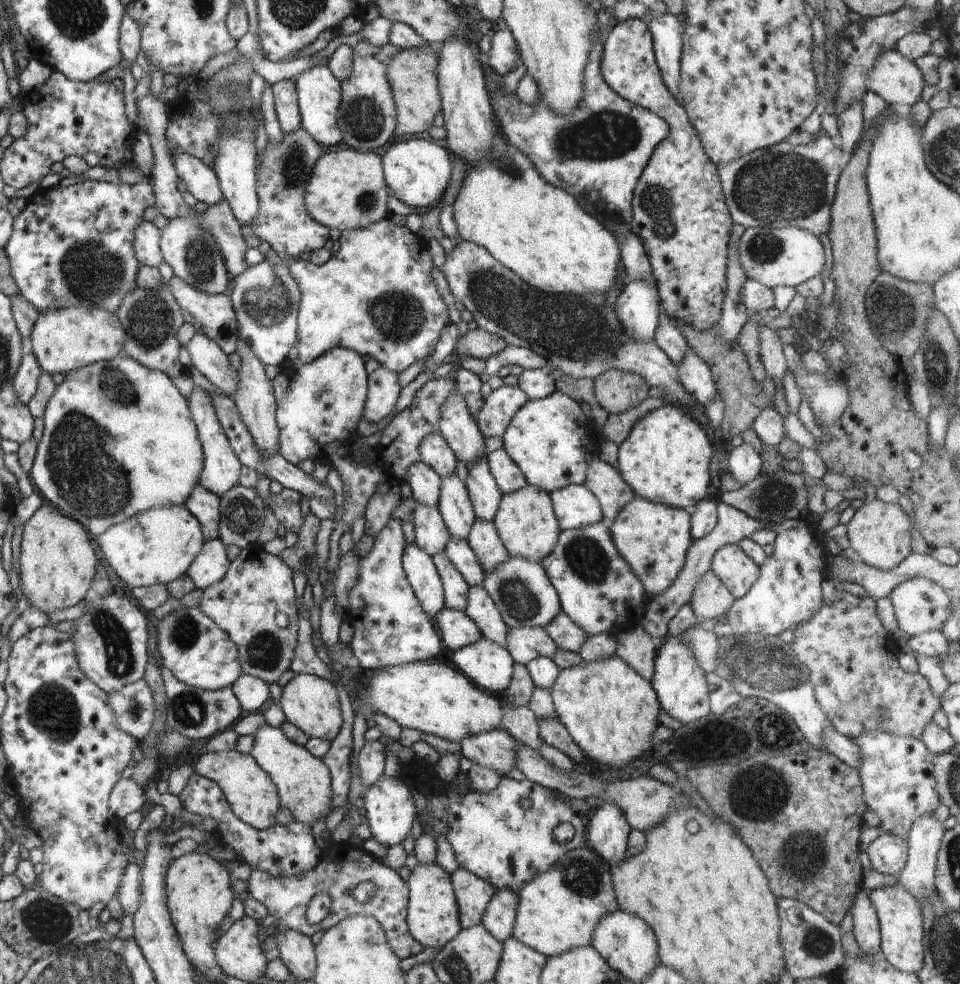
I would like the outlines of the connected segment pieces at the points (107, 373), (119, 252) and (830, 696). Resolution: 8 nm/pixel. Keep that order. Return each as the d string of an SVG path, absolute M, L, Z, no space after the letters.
M124 354L117 355L114 359L102 360L86 367L81 367L77 371L64 374L64 382L56 385L56 389L44 414L44 436L37 444L37 452L32 469L28 474L31 482L38 487L42 493L42 498L51 503L59 512L68 516L71 520L86 524L86 529L94 536L103 534L112 524L131 518L140 512L153 507L182 505L191 494L193 487L199 482L199 475L203 468L203 449L198 439L197 429L191 418L187 406L187 400L182 397L182 392L176 389L172 380L166 374L158 370L151 370L139 364L134 358Z
M150 176L146 179L134 185L86 180L68 188L54 186L32 194L26 208L13 221L10 239L4 248L19 294L39 312L90 304L116 313L122 300L137 287L140 264L132 244L133 231L144 220L144 210L155 203Z
M836 592L832 604L823 604L809 619L799 623L792 632L794 643L789 644L794 655L806 666L815 700L824 715L842 736L856 740L864 730L880 730L904 738L919 739L924 728L932 722L933 714L941 708L941 697L932 693L927 679L918 671L909 673L899 666L899 645L894 636L882 626L876 601L857 597L848 592Z

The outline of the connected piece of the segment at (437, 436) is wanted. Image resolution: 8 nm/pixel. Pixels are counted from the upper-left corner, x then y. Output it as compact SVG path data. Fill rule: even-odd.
M432 432L418 446L420 459L428 464L441 478L455 473L457 458L440 432Z

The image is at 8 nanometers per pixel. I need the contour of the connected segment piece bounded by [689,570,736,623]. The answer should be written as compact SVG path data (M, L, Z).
M710 570L702 576L689 603L699 623L707 618L726 615L735 600L736 598L729 592L729 589Z

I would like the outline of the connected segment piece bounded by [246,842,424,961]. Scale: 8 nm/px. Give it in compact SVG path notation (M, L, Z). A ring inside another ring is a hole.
M345 842L336 850L324 850L318 864L306 873L291 875L290 877L272 877L265 871L252 869L248 880L248 895L260 902L269 913L269 922L295 929L305 936L311 937L316 930L326 931L342 920L353 915L371 915L381 925L385 936L389 940L392 950L397 954L398 961L416 956L424 946L420 945L409 934L407 929L407 905L409 890L407 882L397 876L391 867L383 864L370 853L360 847L354 847ZM364 881L374 882L378 887L377 894L370 901L363 904L353 896L353 889ZM325 895L331 899L329 914L316 926L308 923L306 912L312 898Z

